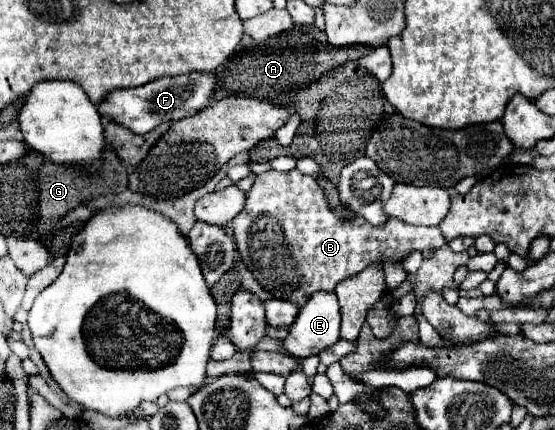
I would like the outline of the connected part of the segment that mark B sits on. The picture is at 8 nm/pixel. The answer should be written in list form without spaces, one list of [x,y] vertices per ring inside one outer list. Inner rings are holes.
[[[298,169],[258,175],[246,193],[244,209],[232,219],[232,233],[242,261],[262,287],[300,307],[312,293],[332,291],[338,281],[360,273],[382,257],[400,261],[414,249],[438,249],[446,243],[438,227],[416,227],[388,219],[382,229],[376,229],[364,219],[344,221],[330,211],[318,181]]]

